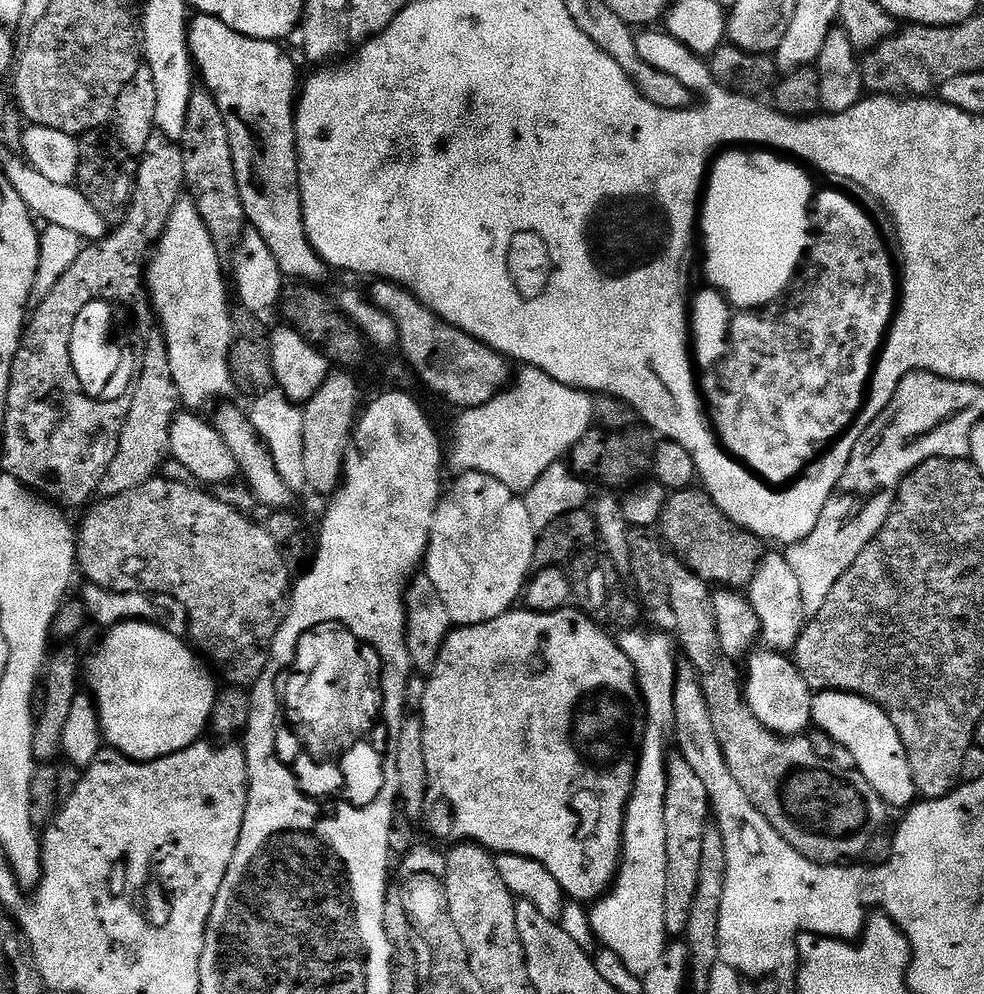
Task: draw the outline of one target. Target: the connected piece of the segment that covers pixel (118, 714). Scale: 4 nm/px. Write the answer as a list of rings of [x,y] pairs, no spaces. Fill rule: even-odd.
[[[127,620],[121,624],[115,624],[113,628],[107,629],[103,635],[104,637],[101,638],[100,645],[96,648],[96,653],[94,653],[89,660],[87,657],[86,660],[86,688],[92,699],[96,702],[96,713],[100,719],[100,729],[104,735],[105,745],[107,745],[109,749],[121,752],[121,754],[128,757],[129,760],[143,762],[146,760],[160,760],[164,756],[181,752],[192,744],[197,743],[197,741],[203,737],[200,735],[205,735],[208,719],[210,718],[210,710],[214,706],[218,691],[218,685],[212,681],[213,673],[211,671],[208,673],[207,670],[203,668],[205,665],[202,663],[201,657],[197,655],[181,637],[170,634],[165,628],[161,628],[160,625],[155,622]]]

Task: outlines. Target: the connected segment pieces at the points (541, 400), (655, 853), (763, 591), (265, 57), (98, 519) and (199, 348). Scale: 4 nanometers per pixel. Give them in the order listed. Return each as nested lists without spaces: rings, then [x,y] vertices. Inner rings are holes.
[[[524,366],[519,371],[517,376],[515,373],[514,383],[505,387],[490,402],[477,408],[465,408],[457,415],[460,417],[452,428],[452,449],[449,452],[447,449],[446,464],[453,468],[453,473],[481,472],[496,478],[512,492],[525,494],[550,466],[561,463],[593,427],[593,397],[550,378],[550,374],[537,368]]]
[[[632,628],[629,632],[618,636],[622,654],[626,654],[626,658],[630,658],[630,666],[634,666],[646,723],[643,725],[642,739],[638,744],[634,786],[624,815],[624,841],[620,847],[620,869],[616,871],[616,879],[612,881],[612,887],[591,905],[588,912],[593,937],[599,942],[601,940],[600,944],[605,949],[613,951],[625,964],[627,970],[641,978],[647,977],[657,965],[670,940],[666,930],[666,778],[668,777],[670,737],[674,722],[672,703],[674,702],[678,656],[674,651],[673,637],[669,633],[668,636],[664,632],[643,632],[640,628]]]
[[[769,551],[754,570],[754,578],[746,589],[746,599],[751,602],[754,614],[758,614],[760,623],[760,640],[771,651],[791,653],[796,647],[796,639],[803,632],[806,623],[802,606],[802,590],[798,590],[798,578],[794,578],[794,570],[790,570],[787,555]]]
[[[196,14],[191,17],[188,25],[188,53],[192,56],[192,62],[195,71],[202,79],[203,87],[212,93],[218,104],[218,110],[222,114],[222,118],[226,122],[226,134],[230,138],[230,150],[234,154],[234,170],[238,178],[238,190],[242,194],[242,206],[244,207],[244,219],[250,225],[251,231],[262,234],[262,242],[266,242],[266,246],[270,246],[270,254],[274,254],[274,258],[278,262],[280,271],[285,277],[291,278],[296,282],[320,282],[316,280],[324,280],[330,275],[330,269],[325,264],[314,249],[312,243],[308,240],[308,235],[304,229],[304,215],[302,214],[302,198],[300,197],[300,161],[296,158],[296,101],[298,99],[298,80],[296,84],[296,64],[283,52],[281,45],[274,40],[259,40],[258,38],[250,38],[238,34],[234,30],[230,30],[230,26],[226,26],[226,22],[222,22],[213,16],[205,16]]]
[[[157,478],[126,494],[101,499],[101,504],[93,503],[83,513],[84,521],[78,524],[78,572],[85,576],[87,583],[111,592],[143,592],[178,598],[188,615],[188,636],[195,651],[205,661],[213,660],[215,671],[220,671],[229,685],[244,690],[249,687],[247,684],[255,685],[265,675],[268,651],[290,607],[290,573],[263,523],[251,524],[244,517],[247,515],[232,507],[227,499],[220,497],[219,500],[211,496],[211,491],[190,485]]]
[[[181,198],[174,206],[174,210],[170,214],[170,218],[166,222],[166,230],[160,235],[158,241],[158,250],[151,253],[150,259],[146,265],[146,283],[148,285],[148,295],[152,301],[155,319],[158,321],[159,331],[162,333],[168,353],[170,354],[170,374],[174,374],[174,382],[178,386],[178,394],[180,395],[180,403],[188,410],[202,410],[211,400],[216,400],[219,396],[224,396],[229,391],[233,391],[232,382],[232,346],[234,343],[234,316],[228,313],[228,292],[230,296],[230,288],[224,285],[224,268],[220,265],[222,254],[217,251],[214,242],[210,238],[210,230],[206,230],[206,222],[202,222],[202,218],[196,209],[196,201],[191,198]]]

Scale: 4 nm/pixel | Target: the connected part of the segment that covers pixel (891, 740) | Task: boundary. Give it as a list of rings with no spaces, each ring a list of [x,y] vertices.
[[[818,692],[812,698],[812,724],[822,729],[837,746],[854,754],[855,771],[859,772],[889,809],[904,810],[917,799],[914,774],[910,774],[910,762],[894,722],[878,705],[864,696],[852,692]]]

